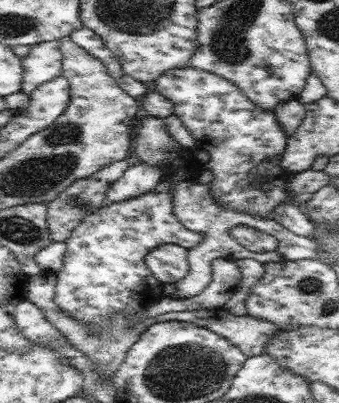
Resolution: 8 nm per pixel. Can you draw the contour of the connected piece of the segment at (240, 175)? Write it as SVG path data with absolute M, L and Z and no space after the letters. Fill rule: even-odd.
M191 65L168 70L151 85L151 88L173 102L174 114L195 139L196 151L207 151L210 155L205 167L213 173L213 179L209 184L211 195L214 195L216 201L227 209L271 218L274 217L274 209L284 201L295 202L301 207L301 200L306 196L294 197L286 188L293 173L288 173L281 167L281 158L289 137L277 121L274 111L264 110L255 105L235 84L217 73L201 71L202 69L193 68Z

